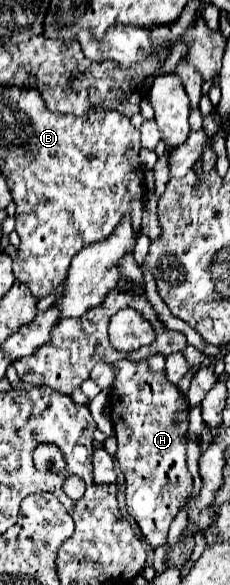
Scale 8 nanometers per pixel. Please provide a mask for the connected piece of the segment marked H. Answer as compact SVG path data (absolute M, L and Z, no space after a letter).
M155 353L137 363L121 359L113 365L117 377L111 387L109 417L117 437L117 463L125 475L125 505L147 543L157 549L167 543L169 525L193 489L185 461L189 405L165 377L165 355Z

